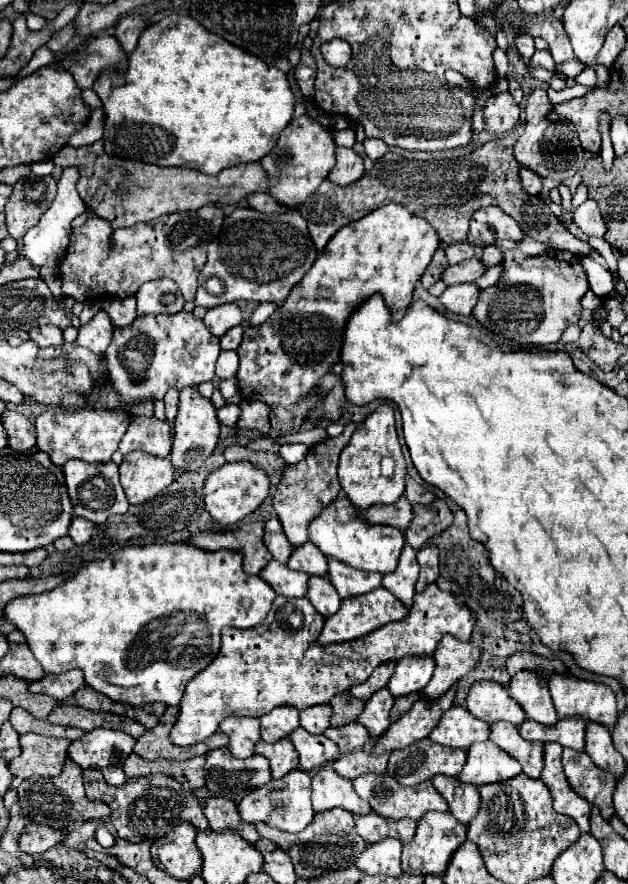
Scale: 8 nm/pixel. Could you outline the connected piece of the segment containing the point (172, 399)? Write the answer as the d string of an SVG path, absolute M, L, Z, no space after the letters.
M169 389L165 393L165 415L167 415L169 423L173 423L175 415L177 415L177 401L179 401L179 391L177 389Z

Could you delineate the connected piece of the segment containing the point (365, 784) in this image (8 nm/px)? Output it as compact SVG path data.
M387 773L383 775L359 775L359 779L353 781L355 791L359 793L361 799L365 799L371 809L387 819L421 819L423 813L427 811L447 811L447 801L435 791L433 783L419 783L419 787L403 787L395 779L391 779Z

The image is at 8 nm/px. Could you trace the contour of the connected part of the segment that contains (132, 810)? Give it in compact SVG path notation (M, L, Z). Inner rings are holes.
M85 769L83 783L89 799L103 799L111 807L111 825L115 827L117 835L125 841L133 841L133 843L155 841L163 837L167 831L171 831L171 827L177 827L183 821L191 823L197 831L209 829L207 817L203 815L203 809L197 797L193 795L193 791L187 791L181 783L177 783L169 775L155 773L155 775L135 777L135 779L127 779L119 787L111 787L103 779L101 771Z

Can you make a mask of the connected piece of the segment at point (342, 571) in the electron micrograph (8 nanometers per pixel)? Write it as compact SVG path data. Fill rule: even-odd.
M337 559L329 561L327 577L333 583L333 587L337 589L341 599L369 593L381 585L381 575L371 575L371 571L355 571L353 567L339 563Z

